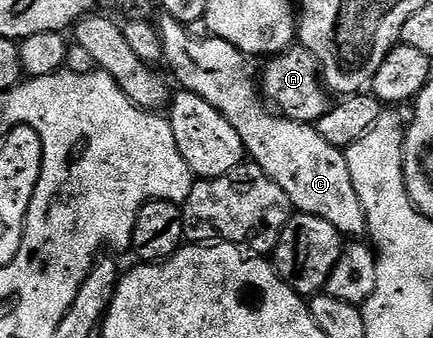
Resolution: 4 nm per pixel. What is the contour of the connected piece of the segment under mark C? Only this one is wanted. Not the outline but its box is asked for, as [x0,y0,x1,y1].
[158,17,367,237]

